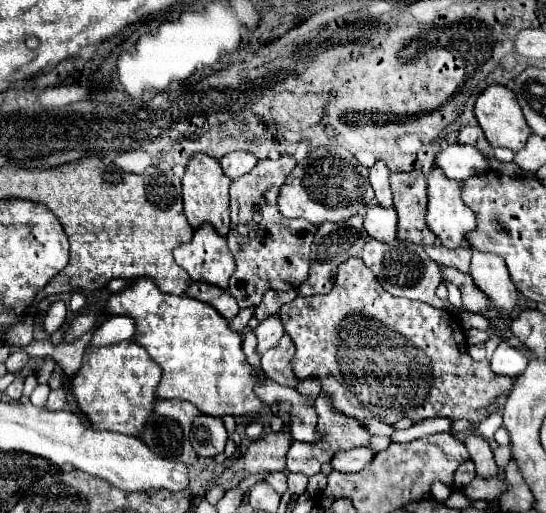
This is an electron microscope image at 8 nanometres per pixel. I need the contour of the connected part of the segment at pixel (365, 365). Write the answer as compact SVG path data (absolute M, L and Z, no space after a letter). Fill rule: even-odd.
M348 258L346 262L342 262L338 266L336 272L336 280L334 280L334 288L328 294L322 296L298 296L296 300L288 302L286 306L282 306L280 310L280 318L284 322L286 334L292 338L294 346L296 346L296 354L294 354L294 374L298 378L310 378L310 376L318 376L322 380L322 390L326 390L330 394L330 398L334 398L334 408L342 410L342 414L354 416L358 420L366 420L366 418L378 418L386 424L394 424L396 420L400 420L402 416L418 422L418 420L426 420L426 418L438 418L438 416L446 416L452 420L460 420L466 418L468 422L476 424L482 422L484 418L488 418L488 414L494 410L494 398L498 394L502 394L502 390L510 390L512 388L512 378L510 376L498 376L490 370L488 362L474 362L468 354L468 346L466 346L466 336L464 330L460 330L458 320L454 318L452 312L428 306L424 302L418 300L406 300L406 298L394 298L390 296L374 278L374 274L366 268L366 264L362 262L362 258Z

